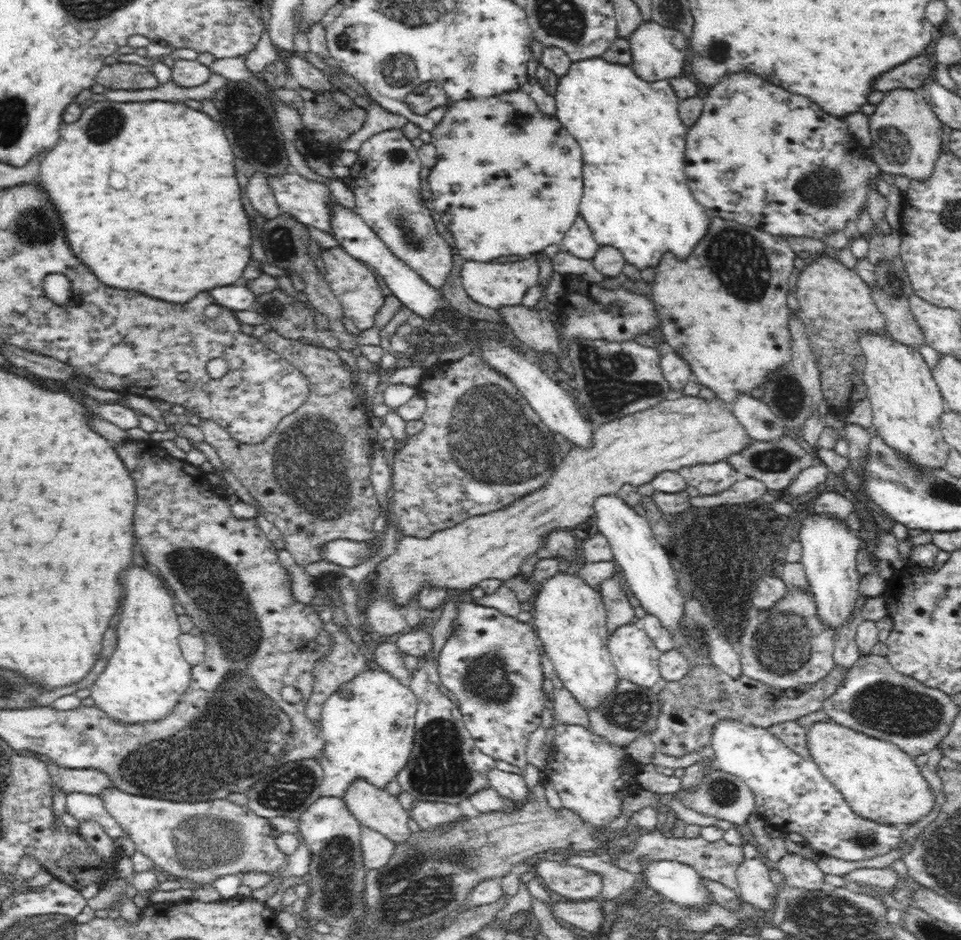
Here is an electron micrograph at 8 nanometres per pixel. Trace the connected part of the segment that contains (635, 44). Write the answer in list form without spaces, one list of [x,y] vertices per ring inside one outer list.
[[[652,20],[642,23],[627,37],[630,43],[631,69],[646,82],[656,82],[684,75],[684,60],[688,52],[688,39],[679,30],[666,28]]]

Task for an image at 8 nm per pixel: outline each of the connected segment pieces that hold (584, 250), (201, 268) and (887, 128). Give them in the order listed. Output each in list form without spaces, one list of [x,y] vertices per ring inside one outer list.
[[[579,216],[572,223],[571,228],[566,232],[565,238],[561,241],[560,247],[582,260],[593,260],[599,247],[593,238],[593,233],[587,222]]]
[[[162,100],[146,102],[114,102],[96,101],[84,105],[80,118],[73,123],[62,123],[60,130],[60,142],[44,154],[40,168],[40,186],[44,188],[46,196],[54,204],[64,230],[66,240],[74,252],[76,258],[80,258],[102,284],[120,288],[120,290],[138,290],[144,292],[150,298],[184,304],[190,302],[198,292],[216,288],[216,286],[228,286],[230,282],[236,282],[242,276],[242,270],[250,262],[250,246],[252,246],[252,234],[248,216],[244,212],[242,200],[240,200],[240,186],[234,178],[234,152],[230,148],[230,142],[226,140],[226,134],[220,124],[206,115],[203,111],[191,109],[181,101],[164,102]]]
[[[897,88],[887,92],[876,112],[869,116],[872,135],[871,160],[887,175],[902,175],[910,181],[930,179],[942,153],[942,122],[917,90]]]

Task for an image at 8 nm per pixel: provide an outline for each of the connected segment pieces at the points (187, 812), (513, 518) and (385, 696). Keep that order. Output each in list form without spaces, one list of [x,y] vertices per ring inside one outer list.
[[[115,787],[104,790],[102,795],[98,795],[99,798],[104,802],[104,807],[106,811],[120,823],[120,827],[126,831],[126,836],[134,841],[135,850],[144,853],[148,858],[151,858],[156,867],[161,871],[166,871],[167,874],[170,874],[175,877],[182,877],[185,879],[191,879],[194,882],[207,883],[208,885],[212,884],[217,878],[222,878],[226,874],[243,874],[254,872],[254,874],[271,874],[273,876],[271,881],[265,885],[264,888],[254,889],[251,894],[251,900],[255,900],[260,904],[265,904],[268,898],[272,898],[278,890],[278,886],[282,884],[283,879],[278,877],[282,867],[286,865],[286,862],[290,862],[291,854],[284,854],[278,848],[278,838],[279,832],[277,829],[274,829],[274,826],[270,825],[270,818],[259,817],[258,814],[254,814],[248,807],[240,806],[226,800],[212,800],[212,802],[170,802],[168,800],[161,800],[160,798],[148,798],[146,796],[130,795],[124,793],[122,790],[116,789]]]
[[[684,394],[671,396],[666,398],[656,404],[656,406],[651,406],[646,410],[641,410],[635,412],[634,414],[629,414],[623,416],[622,418],[617,418],[616,420],[605,422],[604,424],[599,424],[594,426],[593,430],[593,441],[591,442],[592,446],[590,448],[579,448],[579,446],[573,446],[573,448],[568,452],[568,454],[563,456],[563,459],[559,462],[559,465],[554,469],[554,472],[550,475],[550,478],[547,480],[545,485],[542,485],[538,490],[531,492],[530,494],[525,494],[522,498],[516,499],[514,502],[511,502],[509,505],[502,507],[501,509],[489,512],[488,514],[481,514],[477,517],[467,518],[465,521],[462,521],[460,524],[453,526],[452,528],[438,531],[437,533],[432,534],[428,538],[416,538],[408,535],[400,535],[398,538],[397,546],[392,555],[387,557],[385,560],[380,562],[376,566],[376,573],[378,573],[378,579],[380,579],[380,585],[384,585],[384,589],[390,593],[390,597],[394,599],[396,607],[403,610],[405,606],[412,600],[418,599],[419,592],[424,587],[442,587],[444,589],[454,588],[458,590],[464,590],[470,588],[471,586],[476,586],[481,580],[486,580],[489,578],[496,578],[503,582],[510,580],[518,575],[520,572],[520,566],[532,556],[538,552],[538,548],[544,546],[544,540],[550,532],[554,530],[572,530],[577,526],[586,524],[586,521],[589,518],[594,516],[594,502],[598,496],[606,496],[606,494],[617,494],[619,488],[623,484],[631,484],[632,486],[640,486],[641,484],[646,484],[646,482],[651,482],[653,478],[656,478],[658,474],[666,471],[676,472],[679,468],[685,466],[694,466],[695,464],[710,464],[713,462],[724,461],[728,456],[732,454],[740,454],[748,443],[751,443],[753,440],[747,435],[745,428],[740,421],[733,415],[732,409],[730,406],[723,402],[720,398],[714,398],[713,400],[702,399],[699,397],[687,396]]]
[[[382,668],[362,672],[328,697],[317,724],[325,742],[319,757],[323,766],[322,796],[343,798],[350,786],[358,780],[368,781],[378,789],[385,789],[396,780],[398,773],[406,766],[414,746],[416,714],[417,699],[412,690],[402,686],[398,679]]]

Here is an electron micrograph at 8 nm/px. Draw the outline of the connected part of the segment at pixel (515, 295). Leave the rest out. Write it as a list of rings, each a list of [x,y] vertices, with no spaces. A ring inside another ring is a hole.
[[[534,254],[530,256],[524,257],[524,260],[516,261],[516,262],[507,262],[504,264],[490,264],[490,262],[496,262],[496,261],[488,261],[488,262],[478,262],[478,261],[466,261],[461,268],[461,277],[462,277],[462,284],[465,288],[465,291],[468,293],[468,297],[470,299],[473,299],[474,302],[478,303],[478,305],[484,305],[486,307],[489,307],[490,309],[494,309],[498,311],[499,309],[502,309],[503,307],[510,306],[519,306],[522,305],[522,298],[524,298],[524,295],[526,294],[526,291],[534,285],[539,284],[539,268],[538,268],[538,261],[536,260],[536,257],[534,257]]]

